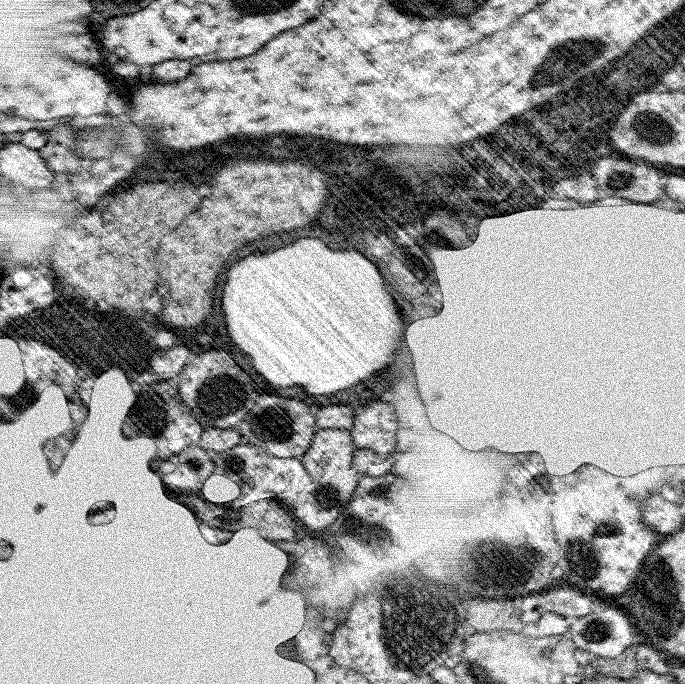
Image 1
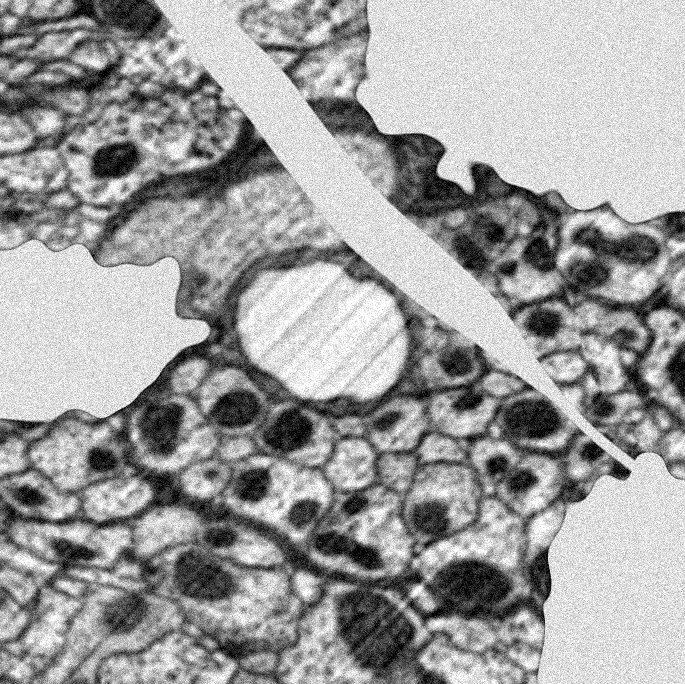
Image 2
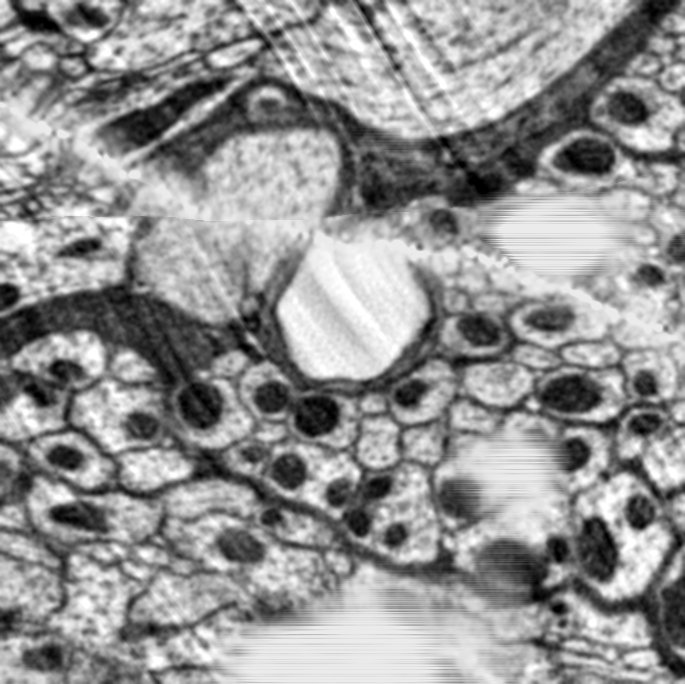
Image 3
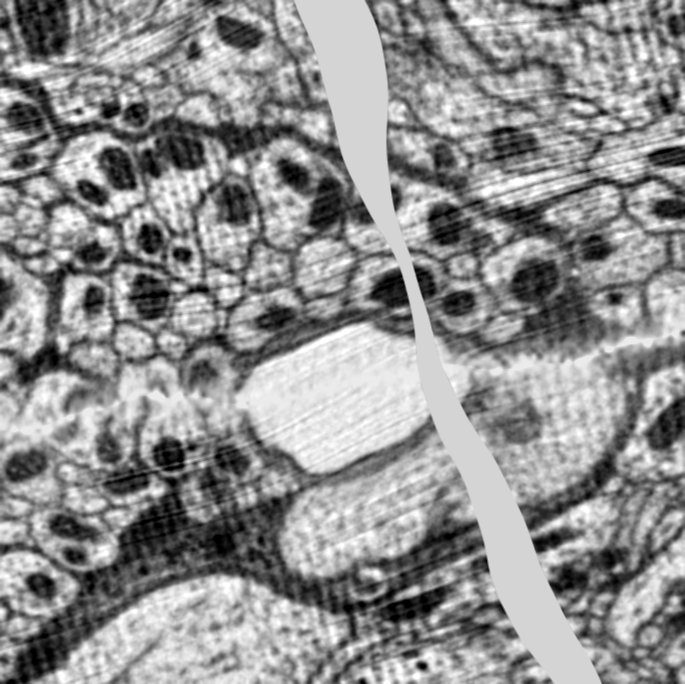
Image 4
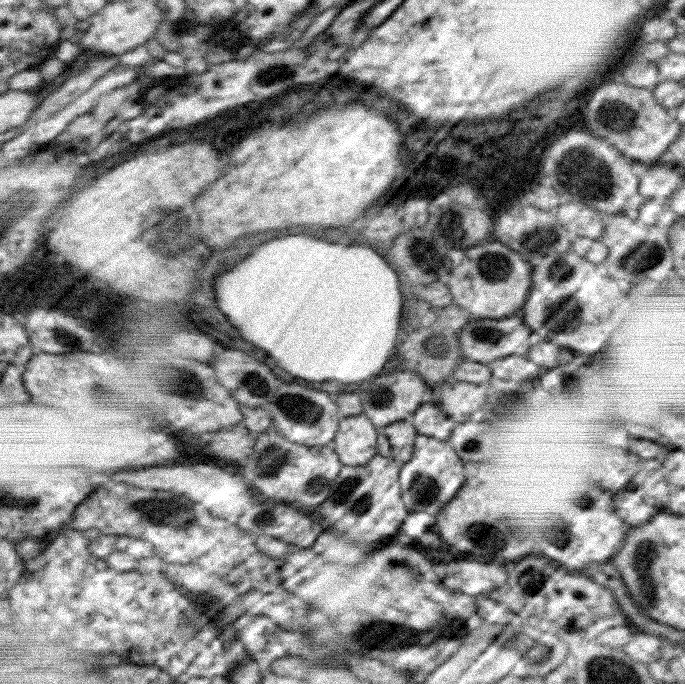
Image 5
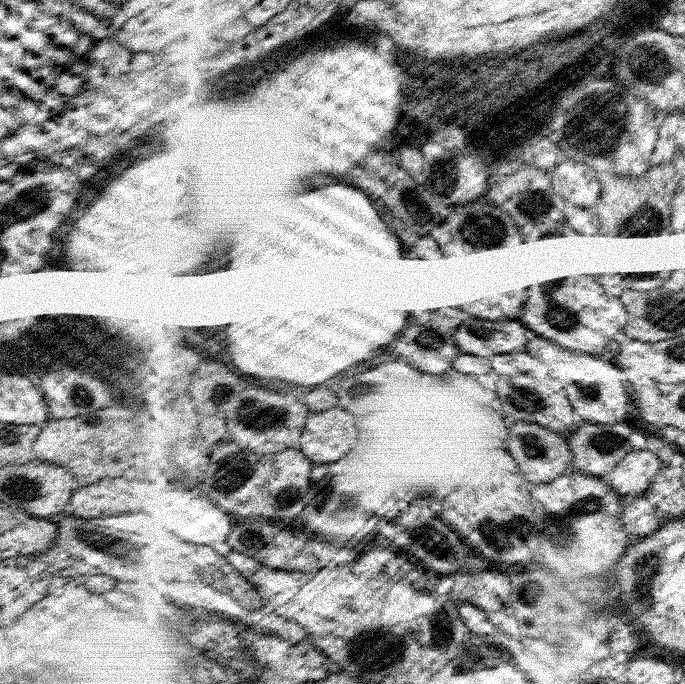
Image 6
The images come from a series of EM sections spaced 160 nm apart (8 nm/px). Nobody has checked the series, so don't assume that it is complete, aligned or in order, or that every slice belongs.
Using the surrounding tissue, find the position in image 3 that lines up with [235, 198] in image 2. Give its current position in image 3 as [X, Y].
[216, 176]

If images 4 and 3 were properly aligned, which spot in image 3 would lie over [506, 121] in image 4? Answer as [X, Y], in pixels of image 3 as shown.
[226, 554]

